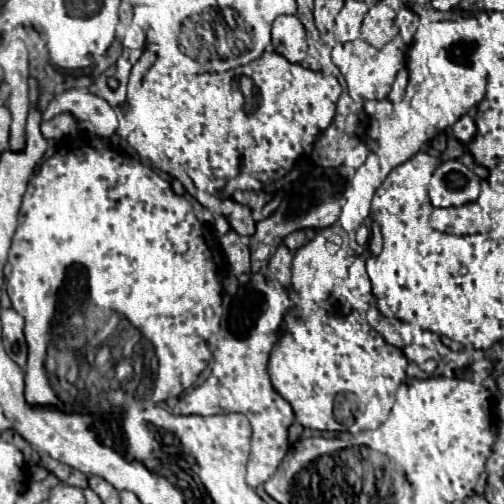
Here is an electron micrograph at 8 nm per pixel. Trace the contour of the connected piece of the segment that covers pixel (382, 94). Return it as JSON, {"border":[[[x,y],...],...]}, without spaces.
{"border":[[[394,37],[382,49],[374,49],[366,41],[356,39],[350,43],[336,43],[336,47],[332,49],[332,61],[346,77],[346,85],[352,93],[370,101],[380,101],[380,99],[388,99],[394,77],[404,67],[404,53],[406,53],[406,45],[400,37]]]}

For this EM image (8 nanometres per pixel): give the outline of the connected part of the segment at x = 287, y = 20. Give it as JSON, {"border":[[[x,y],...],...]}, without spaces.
{"border":[[[280,15],[272,25],[274,51],[286,57],[290,63],[300,63],[306,53],[306,29],[294,15]]]}

